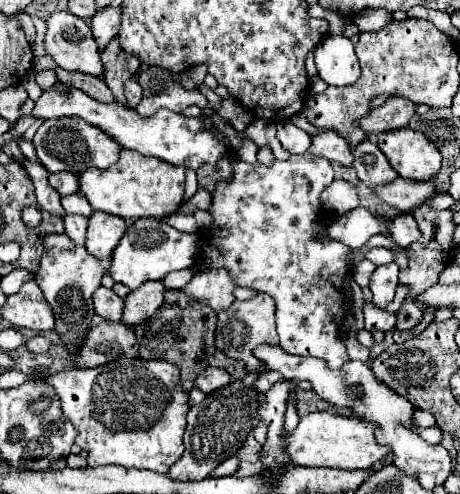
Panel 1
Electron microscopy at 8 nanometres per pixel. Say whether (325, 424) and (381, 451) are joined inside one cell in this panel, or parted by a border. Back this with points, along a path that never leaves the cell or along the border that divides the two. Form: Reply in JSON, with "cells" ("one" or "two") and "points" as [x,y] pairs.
{"cells":"one","points":[[333,435]]}

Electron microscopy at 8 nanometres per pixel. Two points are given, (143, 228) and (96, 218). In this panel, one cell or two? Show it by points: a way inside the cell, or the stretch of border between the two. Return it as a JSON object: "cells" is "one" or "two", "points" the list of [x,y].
{"cells":"two","points":[[107,264],[110,263],[111,252],[114,250],[114,247],[117,246],[118,239],[122,238],[122,235],[125,233],[128,224]]}

